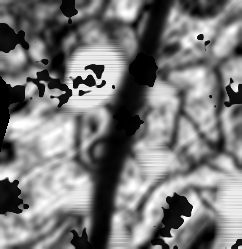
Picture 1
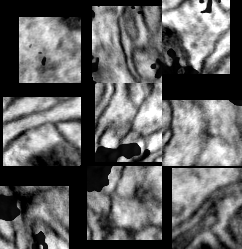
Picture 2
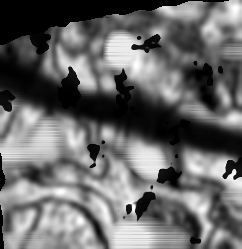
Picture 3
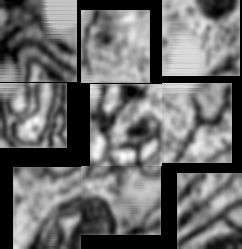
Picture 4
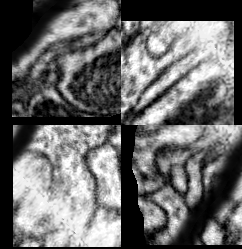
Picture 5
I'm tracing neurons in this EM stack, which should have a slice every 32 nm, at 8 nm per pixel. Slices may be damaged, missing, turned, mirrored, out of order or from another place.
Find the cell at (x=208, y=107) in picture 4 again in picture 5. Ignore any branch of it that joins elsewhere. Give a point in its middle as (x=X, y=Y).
(x=105, y=163)

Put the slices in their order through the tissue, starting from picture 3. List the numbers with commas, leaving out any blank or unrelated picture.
3, 1, 2, 5, 4

